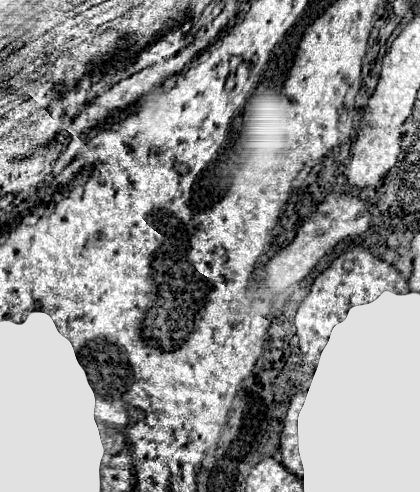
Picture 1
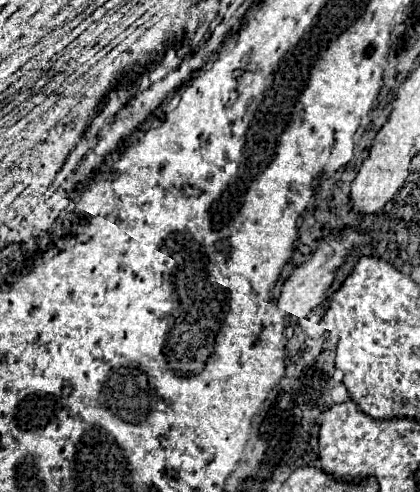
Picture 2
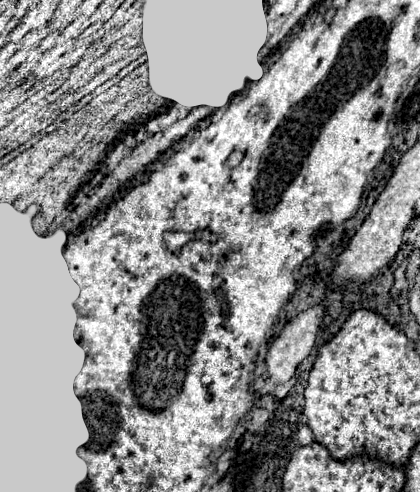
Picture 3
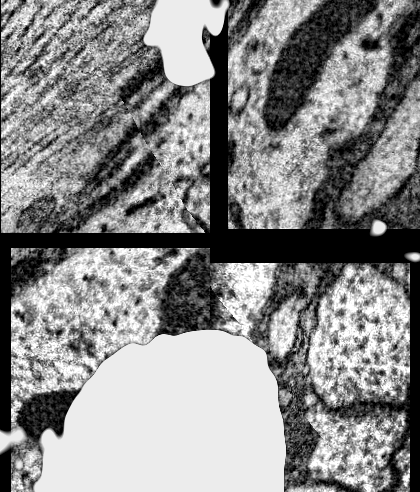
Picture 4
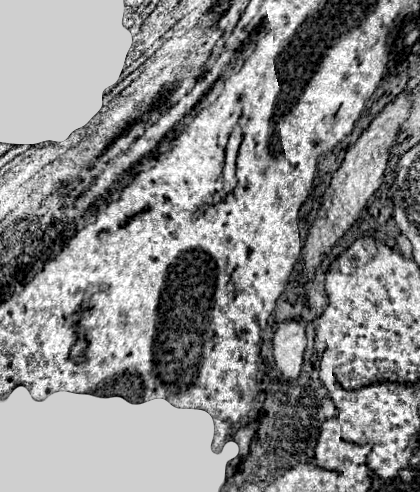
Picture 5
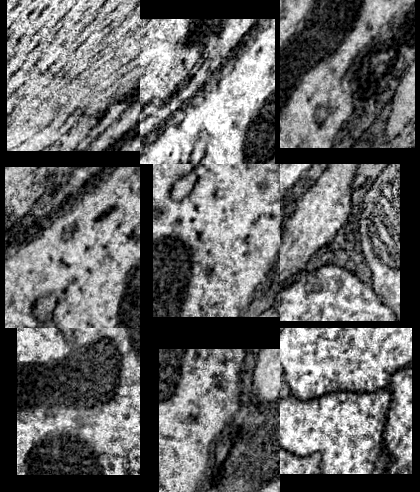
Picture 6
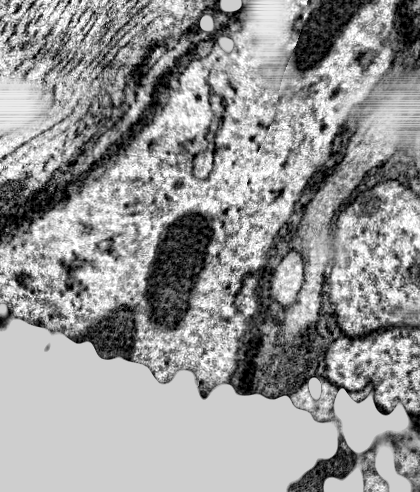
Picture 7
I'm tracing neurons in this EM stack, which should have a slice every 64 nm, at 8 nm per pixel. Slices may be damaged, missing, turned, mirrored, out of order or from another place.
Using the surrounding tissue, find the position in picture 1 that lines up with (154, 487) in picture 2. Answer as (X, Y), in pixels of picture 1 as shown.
(132, 462)

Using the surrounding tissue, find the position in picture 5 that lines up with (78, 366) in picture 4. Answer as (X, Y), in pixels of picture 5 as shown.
(65, 376)

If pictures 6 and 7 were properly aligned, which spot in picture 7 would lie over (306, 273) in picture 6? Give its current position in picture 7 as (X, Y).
(362, 194)

